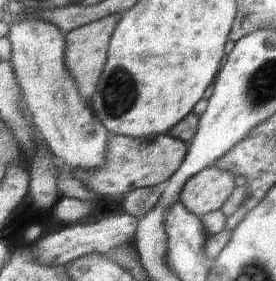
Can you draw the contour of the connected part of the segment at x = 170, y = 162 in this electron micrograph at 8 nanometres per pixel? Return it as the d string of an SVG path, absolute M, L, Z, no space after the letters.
M122 134L110 135L105 162L96 169L70 169L95 196L118 197L138 188L163 186L167 179L182 165L189 143L170 134L160 134L151 139L138 139Z

